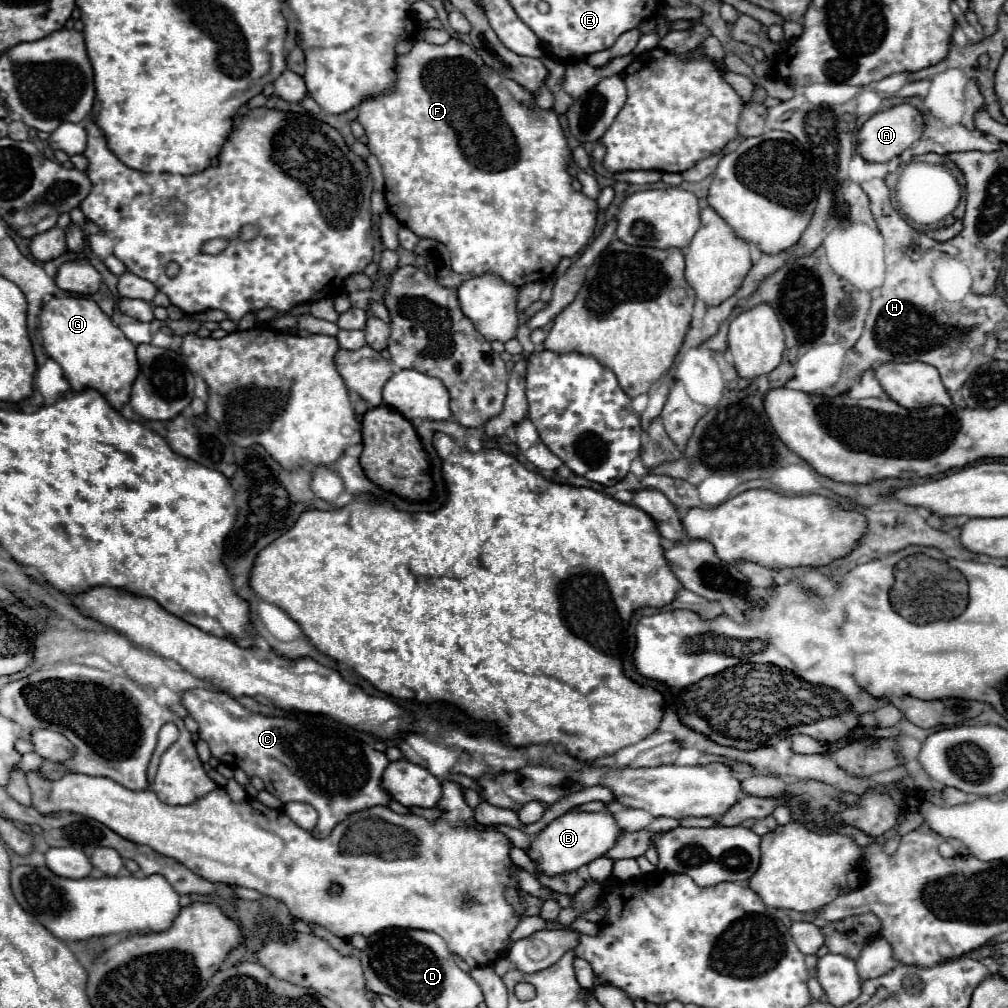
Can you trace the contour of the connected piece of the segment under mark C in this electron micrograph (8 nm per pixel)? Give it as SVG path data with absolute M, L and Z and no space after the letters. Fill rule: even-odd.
M187 689L181 693L181 705L187 709L189 717L193 717L199 725L199 737L209 745L211 755L229 767L243 769L249 777L261 777L265 789L275 795L283 805L291 801L309 803L317 813L319 821L315 825L313 835L323 839L331 833L331 829L347 819L347 815L369 809L373 805L389 805L391 795L383 791L383 771L387 769L387 755L363 743L357 737L335 731L331 727L307 725L291 717L267 717L261 713L253 713L243 707L235 697L217 693L211 689Z

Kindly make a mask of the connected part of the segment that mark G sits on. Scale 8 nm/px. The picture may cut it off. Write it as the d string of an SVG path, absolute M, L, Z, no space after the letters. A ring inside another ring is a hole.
M53 297L45 303L39 323L43 347L61 365L73 391L95 387L117 411L129 403L131 387L139 371L135 345L125 339L121 329L113 325L95 301L85 297Z

